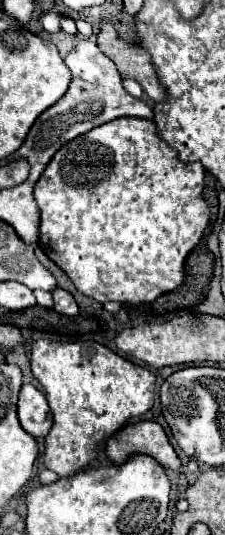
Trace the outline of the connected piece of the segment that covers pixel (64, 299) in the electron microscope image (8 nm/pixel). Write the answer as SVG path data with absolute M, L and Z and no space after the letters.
M56 287L56 289L52 291L52 295L54 295L54 309L56 309L60 315L68 315L68 317L78 315L78 305L76 305L74 297L72 297L68 291Z

